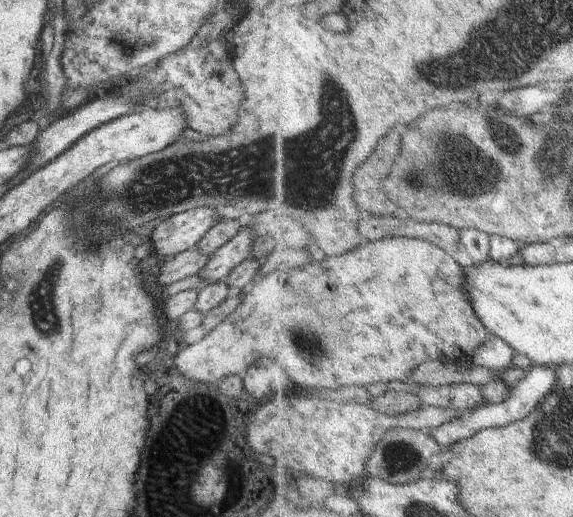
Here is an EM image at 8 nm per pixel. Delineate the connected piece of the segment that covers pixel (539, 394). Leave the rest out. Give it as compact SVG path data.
M535 365L526 371L526 375L517 381L517 391L513 389L509 403L486 402L484 405L466 410L459 417L431 429L429 436L442 447L452 446L456 442L463 441L463 439L476 436L479 431L493 427L507 427L515 421L526 419L527 415L534 413L535 409L547 399L547 395L551 395L557 389L557 373L555 373L553 367Z

